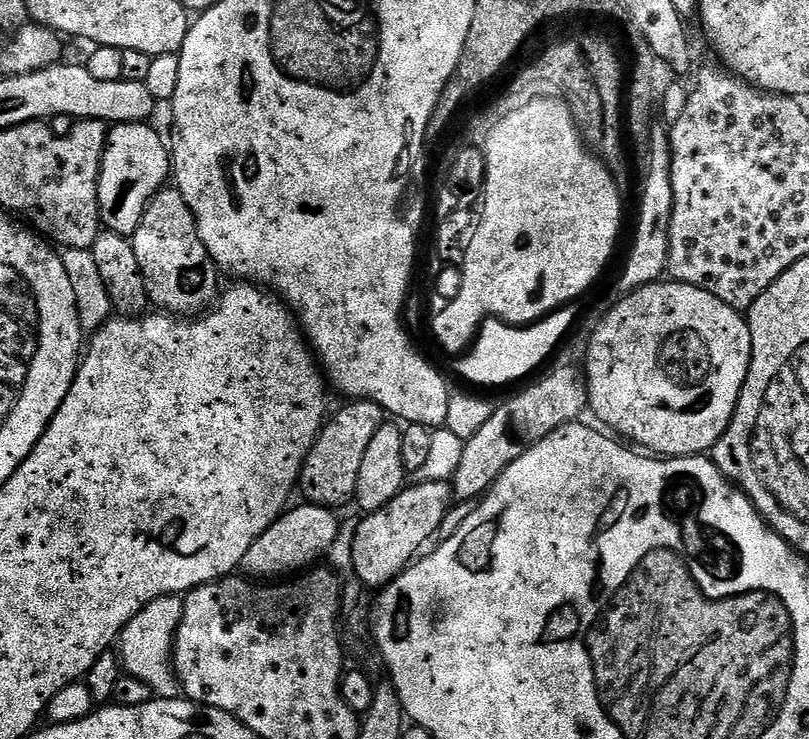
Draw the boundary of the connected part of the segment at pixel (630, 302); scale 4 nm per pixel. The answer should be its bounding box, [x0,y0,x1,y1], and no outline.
[582,283,752,458]

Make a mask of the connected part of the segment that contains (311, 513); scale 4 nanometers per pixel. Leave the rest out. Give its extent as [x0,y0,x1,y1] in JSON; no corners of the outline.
[242,502,340,578]

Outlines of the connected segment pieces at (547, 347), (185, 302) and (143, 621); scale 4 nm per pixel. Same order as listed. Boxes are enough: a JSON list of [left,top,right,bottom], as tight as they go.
[[453,300,576,388],[130,186,218,318],[118,596,184,698]]

